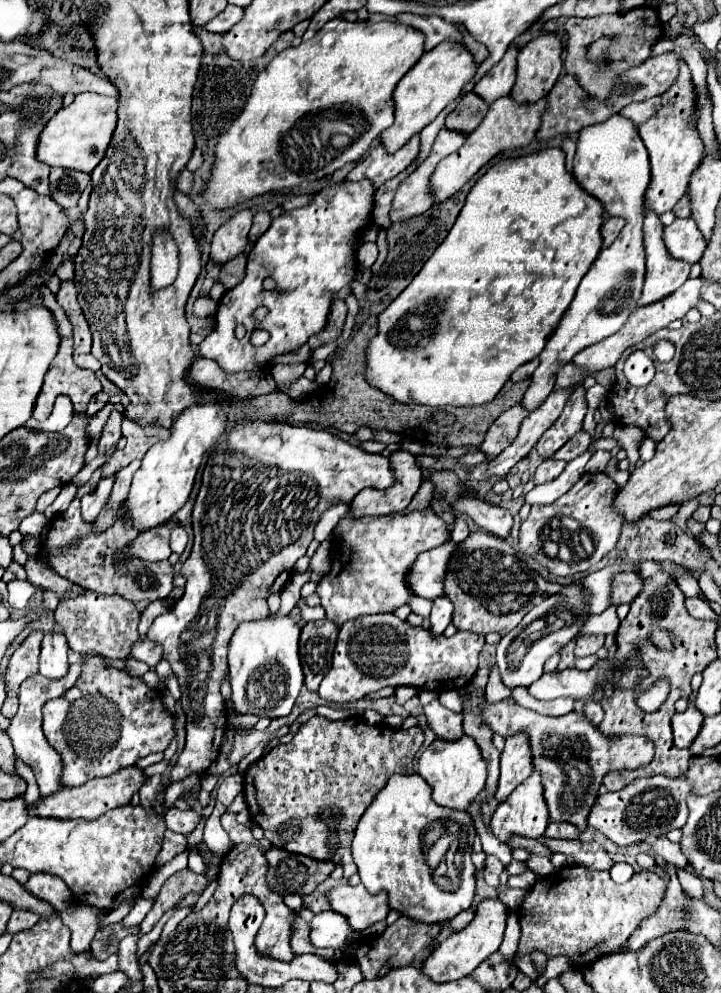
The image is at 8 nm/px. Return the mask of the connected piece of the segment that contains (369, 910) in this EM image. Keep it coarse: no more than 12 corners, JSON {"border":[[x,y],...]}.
{"border":[[340,883],[324,893],[332,911],[354,931],[384,921],[388,895],[362,883]]}

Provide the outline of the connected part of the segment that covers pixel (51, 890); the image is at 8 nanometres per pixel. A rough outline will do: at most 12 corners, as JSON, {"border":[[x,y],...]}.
{"border":[[31,874],[23,886],[62,911],[74,902],[59,877]]}

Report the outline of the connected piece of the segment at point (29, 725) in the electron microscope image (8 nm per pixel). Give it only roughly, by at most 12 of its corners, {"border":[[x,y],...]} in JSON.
{"border":[[82,673],[22,683],[6,735],[32,767],[42,797],[62,789],[60,755],[42,733],[42,705],[72,689]]}

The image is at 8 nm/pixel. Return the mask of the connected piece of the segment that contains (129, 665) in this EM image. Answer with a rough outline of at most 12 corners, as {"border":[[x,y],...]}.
{"border":[[126,659],[124,671],[142,677],[150,667],[136,659]]}

